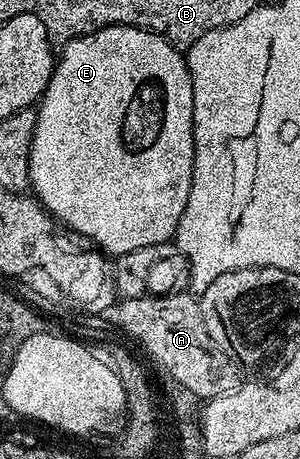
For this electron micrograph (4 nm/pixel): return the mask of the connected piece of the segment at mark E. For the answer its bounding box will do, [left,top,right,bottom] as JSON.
[28,24,194,257]

